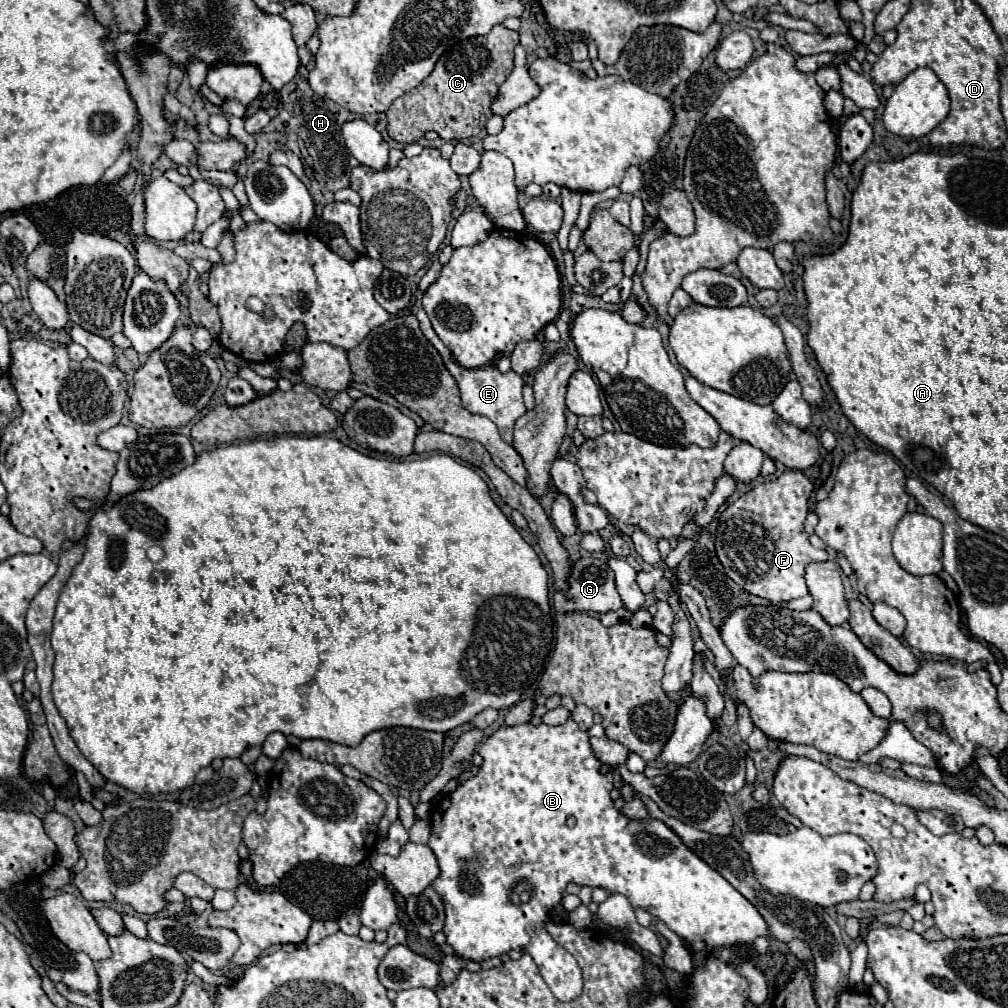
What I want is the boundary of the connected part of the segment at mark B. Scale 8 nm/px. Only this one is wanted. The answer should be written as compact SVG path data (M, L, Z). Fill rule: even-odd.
M569 719L565 725L559 727L549 727L549 725L515 725L515 727L505 727L499 729L497 733L493 733L485 743L479 745L479 753L483 757L483 765L479 767L479 773L475 777L471 777L469 781L465 781L463 785L459 785L453 793L449 793L433 811L431 817L431 837L427 841L427 845L431 847L431 851L435 853L437 861L439 861L439 877L431 883L433 889L441 895L441 901L445 903L445 925L443 925L443 933L447 937L447 943L453 947L455 955L461 959L471 959L481 963L483 959L491 959L491 957L501 957L503 953L509 953L511 949L515 951L525 951L529 953L535 963L539 965L541 977L545 979L545 983L549 985L551 993L559 999L559 1001L571 1001L575 997L581 995L583 989L583 977L581 977L581 967L577 965L575 957L571 953L567 953L561 945L557 945L553 941L553 937L547 933L545 923L547 923L547 915L549 909L553 909L557 903L561 903L563 899L563 891L567 887L567 883L577 883L577 885L589 885L589 887L603 887L611 893L621 893L625 895L633 907L641 907L645 911L649 911L655 919L661 919L671 931L675 931L679 937L683 937L687 943L693 941L703 941L707 947L733 947L733 945L751 945L757 937L767 937L771 939L769 933L769 925L765 923L765 919L761 917L761 913L725 879L721 877L715 869L711 869L705 861L701 861L693 851L689 851L681 839L659 819L643 819L643 821L633 821L629 817L625 817L621 811L617 811L613 807L611 801L611 789L613 789L613 775L603 775L599 771L601 761L595 757L591 745L589 745L589 735L587 731L581 731L577 727L577 723L573 719ZM573 815L577 819L575 827L567 827L565 821L567 817Z

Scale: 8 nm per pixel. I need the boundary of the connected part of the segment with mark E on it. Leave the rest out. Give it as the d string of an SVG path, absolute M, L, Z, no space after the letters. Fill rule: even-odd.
M423 309L417 311L417 319L419 319L421 331L425 333L425 337L433 343L433 347L435 347L435 349L439 351L439 355L443 357L445 367L447 367L447 363L449 363L449 373L455 377L455 381L457 381L457 385L459 385L461 401L463 401L465 409L471 411L471 413L489 417L489 419L499 427L501 439L507 441L507 443L511 443L511 439L513 439L513 425L515 425L515 421L527 411L525 405L523 405L523 397L521 397L521 389L523 389L523 379L521 379L521 375L517 375L517 373L513 373L513 371L499 373L499 369L497 369L495 365L487 365L487 367L481 367L481 369L465 369L465 367L457 365L453 359L449 359L447 347L441 343L441 339L439 339L437 333L433 331L431 321L429 321L429 317L427 317L427 313L425 313Z

